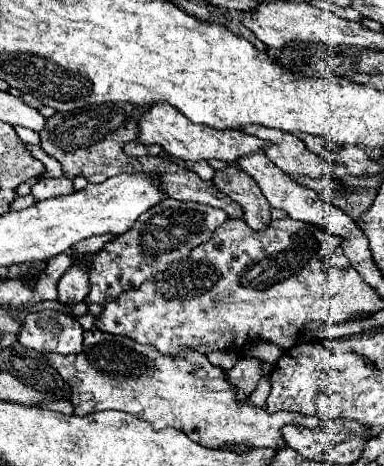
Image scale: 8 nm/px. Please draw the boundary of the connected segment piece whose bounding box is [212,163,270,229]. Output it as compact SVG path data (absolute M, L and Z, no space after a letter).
M228 163L224 169L214 171L212 183L242 207L244 221L252 229L264 229L270 223L270 203L260 193L256 181L252 181L236 163Z

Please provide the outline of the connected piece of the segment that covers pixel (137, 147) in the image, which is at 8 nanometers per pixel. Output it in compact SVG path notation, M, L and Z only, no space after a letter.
M130 141L128 145L124 145L124 153L128 157L144 157L144 155L152 155L152 147L142 145L138 141Z

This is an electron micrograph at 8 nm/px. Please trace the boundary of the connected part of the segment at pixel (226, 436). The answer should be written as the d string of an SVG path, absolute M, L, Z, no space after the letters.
M88 329L84 331L84 345L82 351L76 355L56 355L56 353L44 353L46 361L62 375L62 379L70 385L72 389L72 405L76 415L88 415L96 411L106 411L106 409L118 409L126 411L142 421L148 421L154 429L178 429L186 433L192 441L212 447L212 449L222 449L228 443L240 443L246 447L272 447L272 449L284 449L286 443L282 439L282 427L292 423L292 425L304 425L304 427L324 427L322 421L316 417L304 417L298 413L268 413L266 409L252 407L248 403L238 403L234 397L234 385L230 385L226 373L210 361L194 351L184 351L176 357L168 357L158 353L150 345L140 345L128 337L116 337L108 333L100 333L98 329Z

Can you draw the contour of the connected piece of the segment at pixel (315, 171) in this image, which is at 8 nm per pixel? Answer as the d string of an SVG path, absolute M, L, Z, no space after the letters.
M248 125L248 129L242 131L268 141L270 145L264 147L264 153L270 157L274 165L278 165L288 175L296 173L296 175L322 179L324 175L330 173L330 165L322 157L310 153L306 145L292 133L268 129L262 125Z

